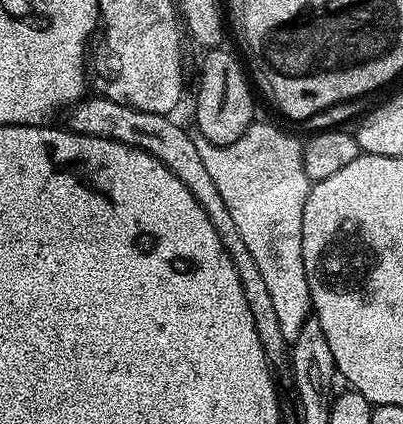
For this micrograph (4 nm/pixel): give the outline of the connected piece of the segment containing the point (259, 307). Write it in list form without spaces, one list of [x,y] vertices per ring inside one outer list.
[[[97,96],[81,99],[68,111],[67,127],[78,134],[93,135],[96,138],[110,139],[112,142],[124,143],[139,150],[144,150],[150,156],[154,156],[178,180],[190,188],[194,200],[202,204],[202,212],[210,216],[210,224],[214,224],[214,232],[218,232],[218,240],[222,240],[222,248],[230,256],[234,264],[234,272],[238,272],[238,280],[242,284],[242,292],[246,292],[246,304],[250,304],[250,316],[254,316],[254,328],[258,332],[258,340],[262,340],[264,355],[268,358],[268,365],[273,368],[287,367],[290,362],[290,343],[286,336],[282,336],[282,327],[278,325],[278,315],[274,309],[274,303],[266,283],[262,281],[262,271],[258,264],[254,264],[254,256],[250,256],[250,248],[246,248],[246,240],[238,233],[234,220],[226,208],[226,200],[218,193],[210,171],[202,165],[202,156],[198,156],[196,138],[188,135],[182,127],[167,114],[155,114],[154,112],[142,112],[138,108],[130,108],[128,105],[118,104],[116,101]]]

